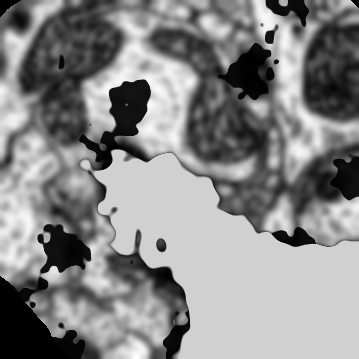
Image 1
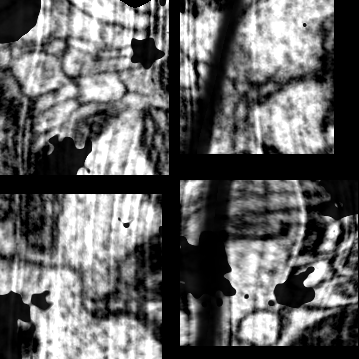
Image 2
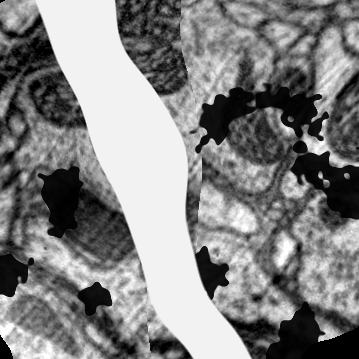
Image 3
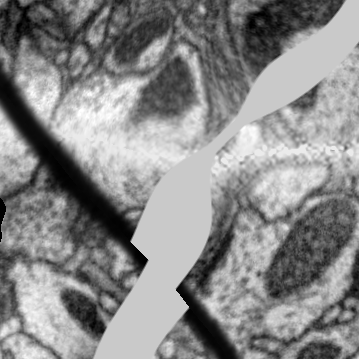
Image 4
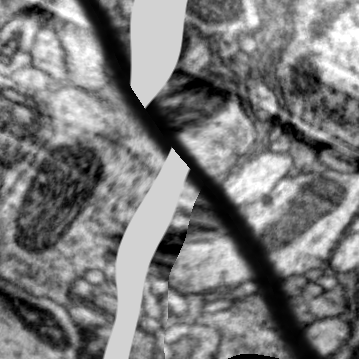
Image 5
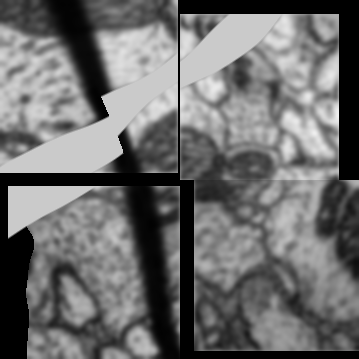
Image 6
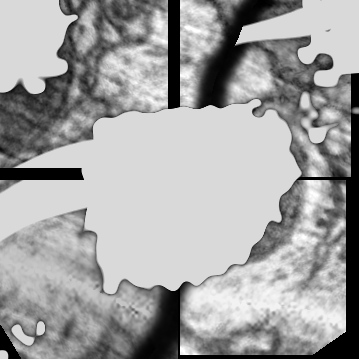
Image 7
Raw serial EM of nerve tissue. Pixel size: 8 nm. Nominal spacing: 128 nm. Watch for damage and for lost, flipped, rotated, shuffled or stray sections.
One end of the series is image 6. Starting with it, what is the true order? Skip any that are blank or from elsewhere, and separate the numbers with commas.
6, 2, 1, 3, 5, 4, 7

